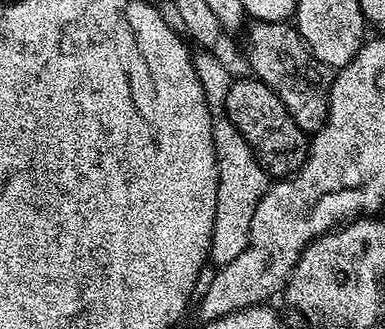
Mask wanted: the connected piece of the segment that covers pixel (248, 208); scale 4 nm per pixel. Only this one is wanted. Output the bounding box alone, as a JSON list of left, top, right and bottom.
[193,49,271,265]

